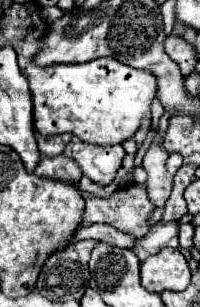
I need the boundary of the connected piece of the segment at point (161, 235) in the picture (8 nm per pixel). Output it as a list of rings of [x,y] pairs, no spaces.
[[[160,221],[160,223],[152,225],[148,235],[138,239],[132,249],[136,251],[138,259],[144,261],[146,257],[160,253],[160,249],[164,249],[164,247],[178,247],[178,223]]]

